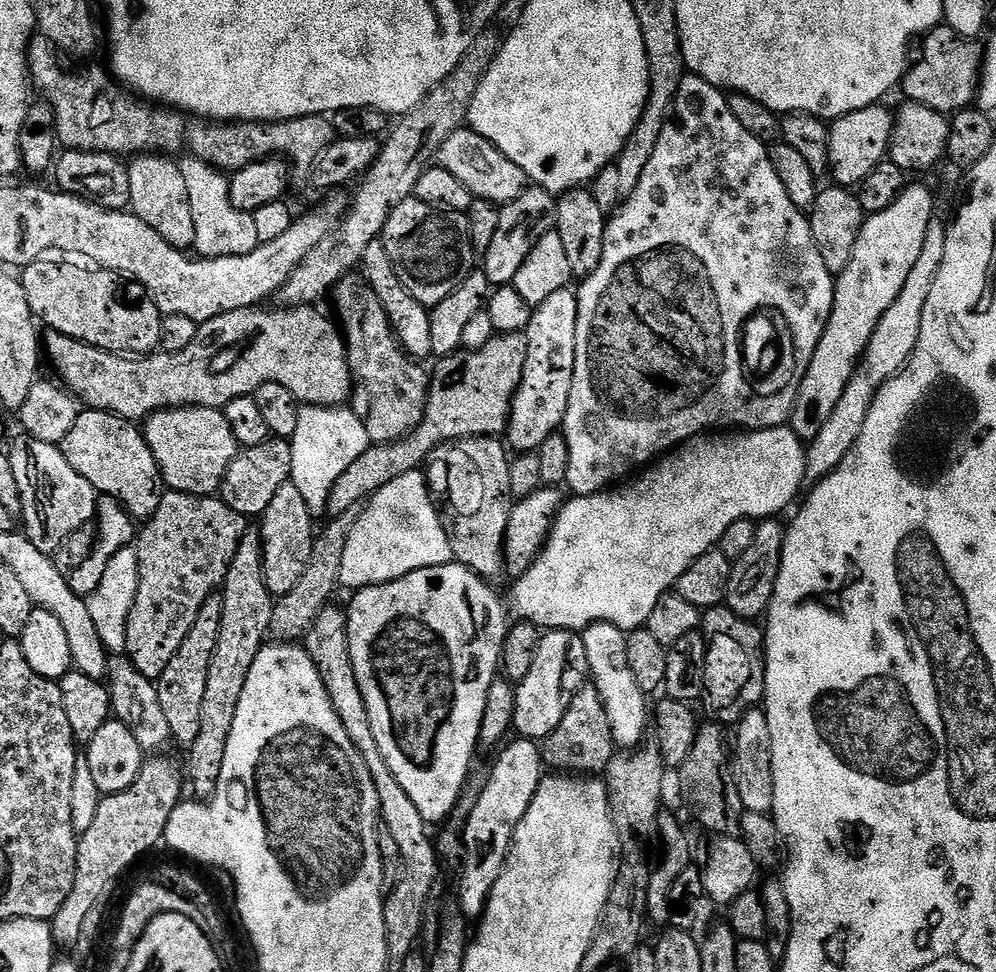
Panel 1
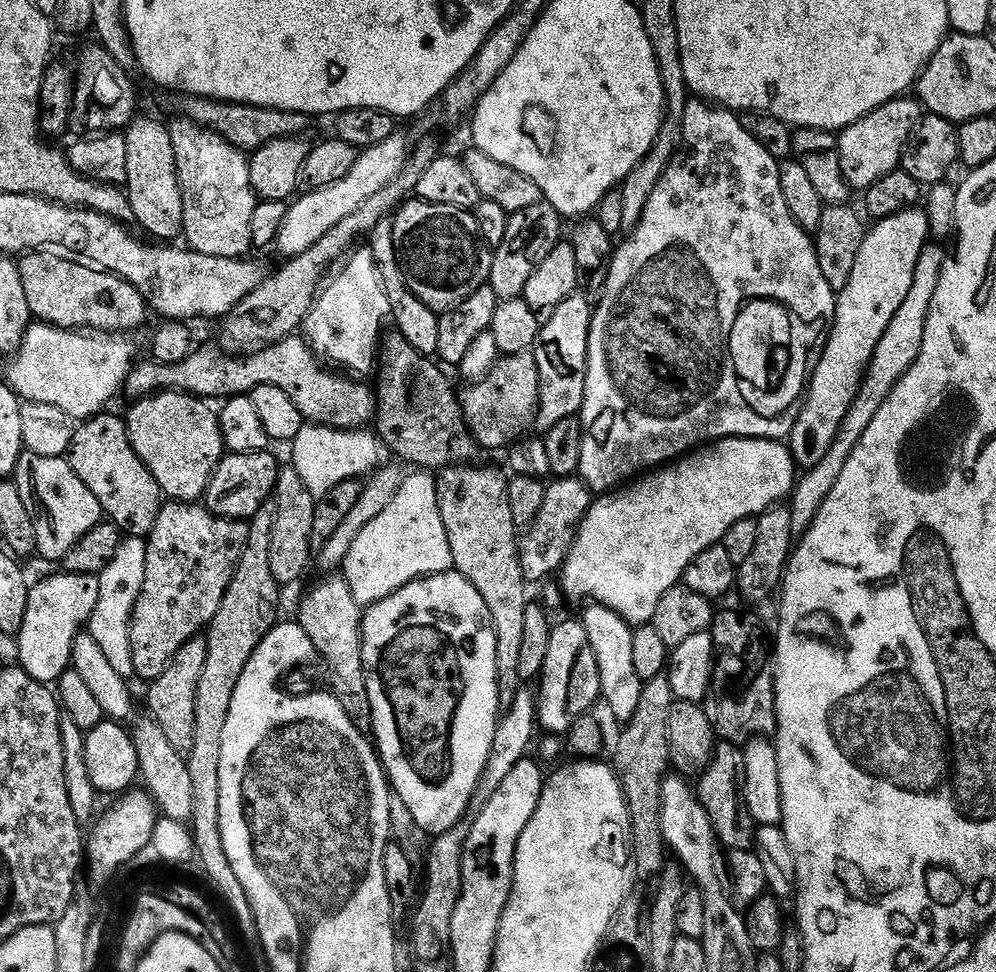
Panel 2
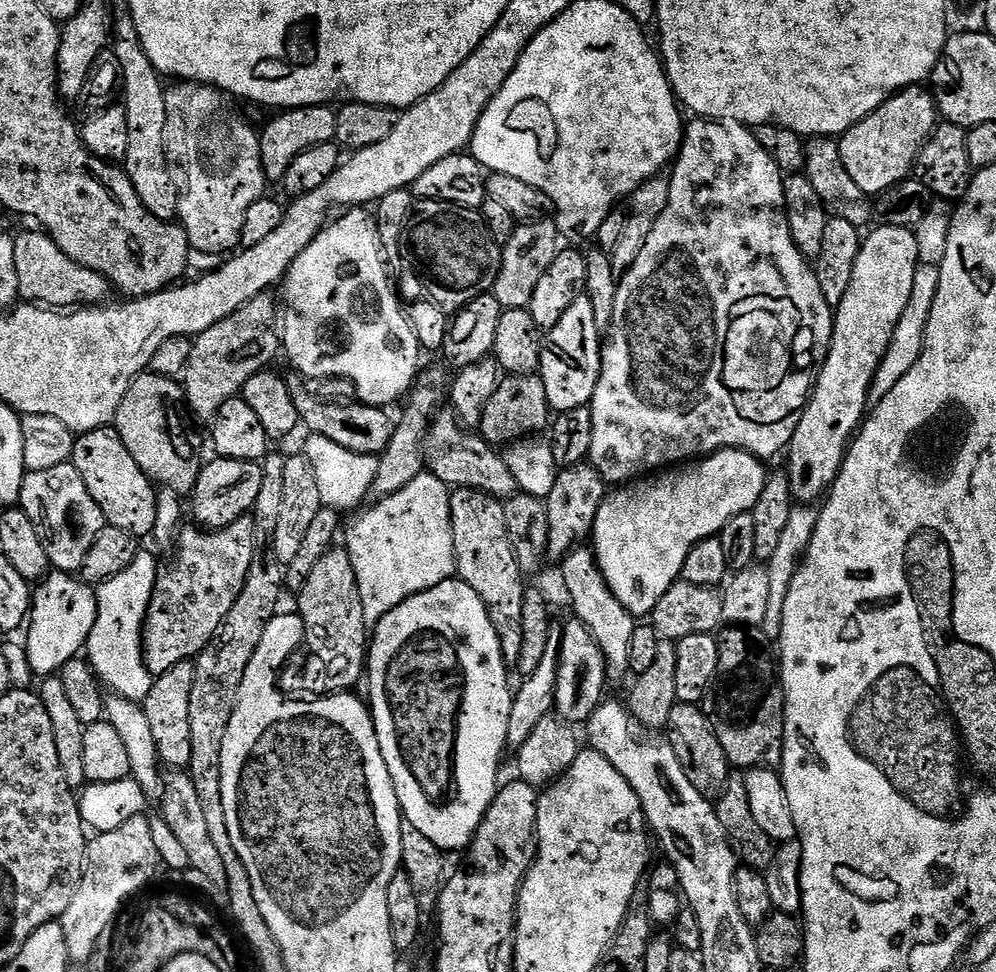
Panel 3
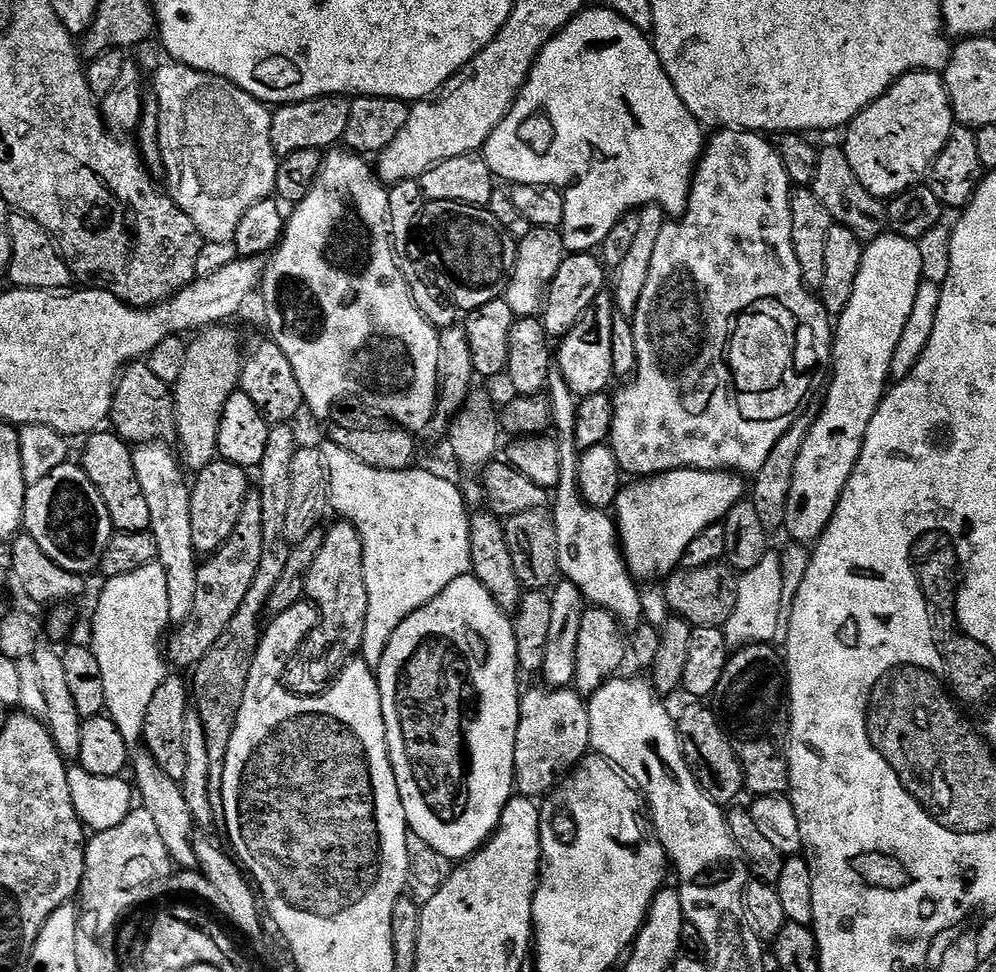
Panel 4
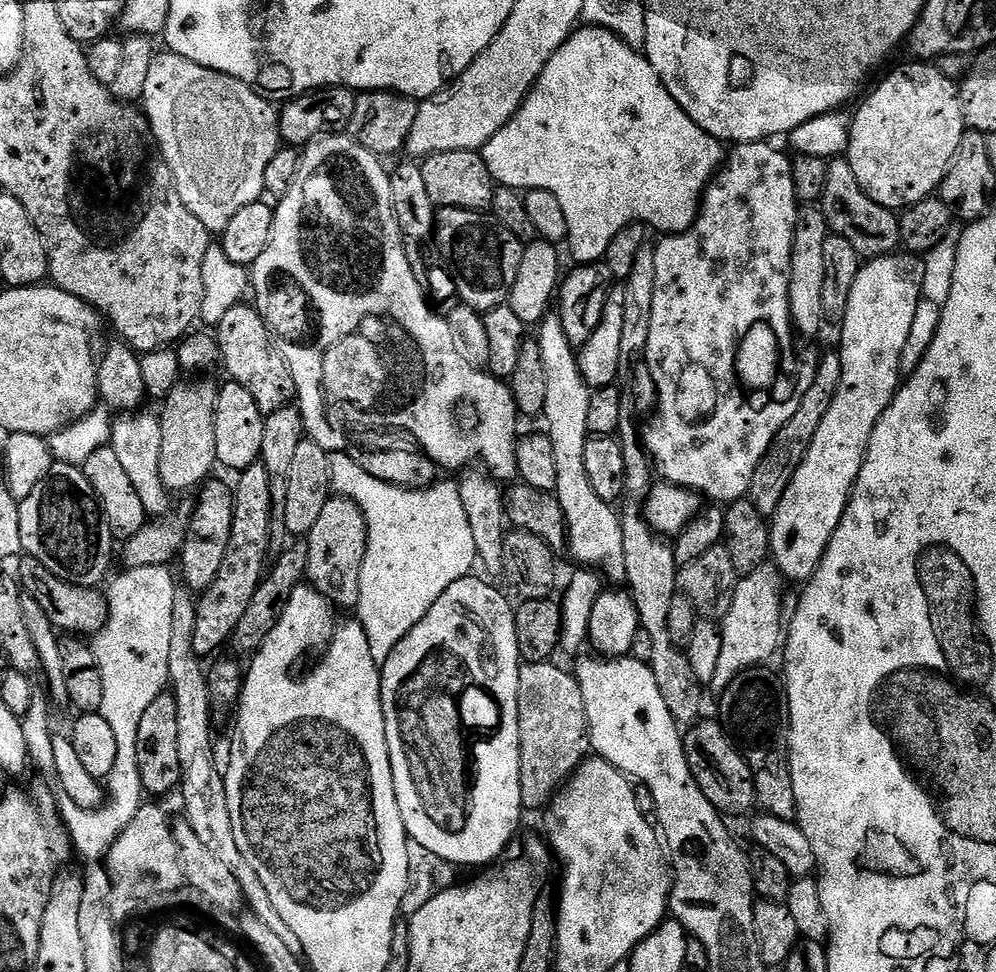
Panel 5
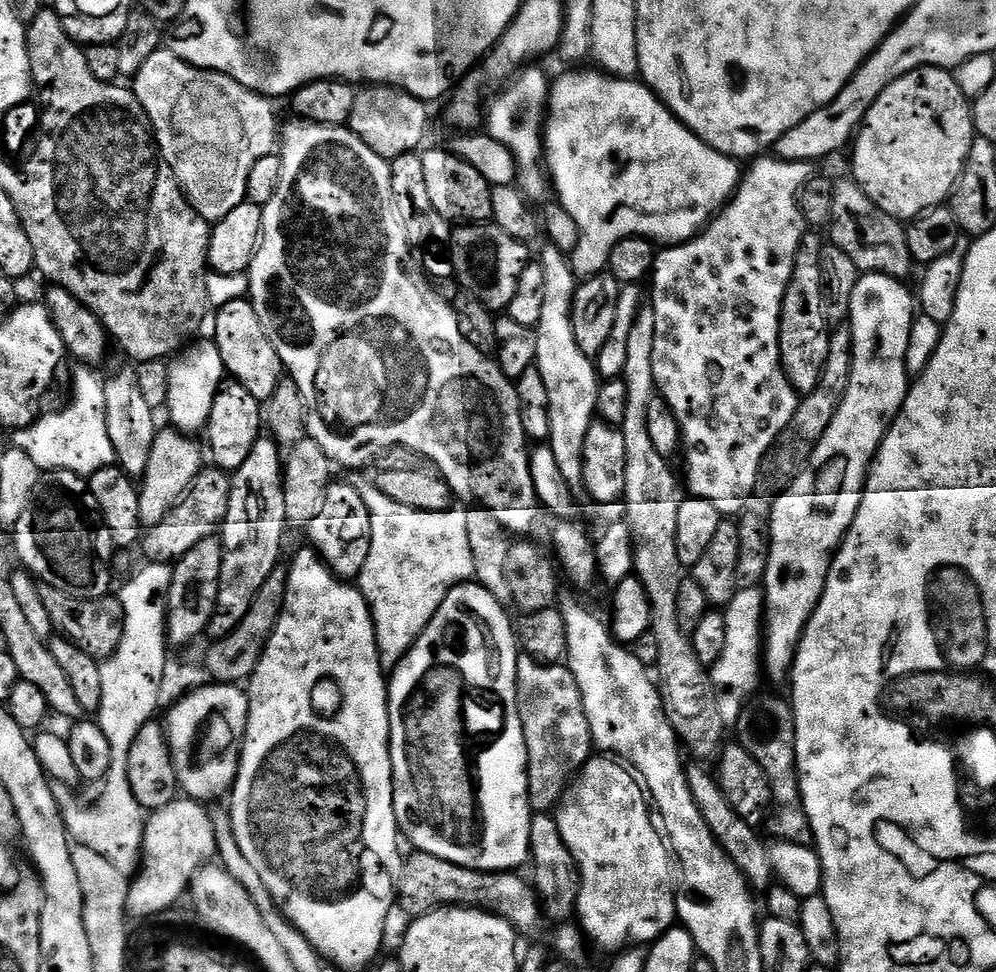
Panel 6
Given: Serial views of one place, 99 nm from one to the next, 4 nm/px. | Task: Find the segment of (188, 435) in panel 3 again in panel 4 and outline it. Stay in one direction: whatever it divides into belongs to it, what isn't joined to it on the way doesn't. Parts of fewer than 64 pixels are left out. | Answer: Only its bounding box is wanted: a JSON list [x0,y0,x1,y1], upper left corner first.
[110,363,176,446]

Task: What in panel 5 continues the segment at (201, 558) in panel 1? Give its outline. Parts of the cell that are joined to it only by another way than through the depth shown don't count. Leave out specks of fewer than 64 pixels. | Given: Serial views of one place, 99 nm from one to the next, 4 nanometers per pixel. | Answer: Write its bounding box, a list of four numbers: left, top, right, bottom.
[194,462,272,658]

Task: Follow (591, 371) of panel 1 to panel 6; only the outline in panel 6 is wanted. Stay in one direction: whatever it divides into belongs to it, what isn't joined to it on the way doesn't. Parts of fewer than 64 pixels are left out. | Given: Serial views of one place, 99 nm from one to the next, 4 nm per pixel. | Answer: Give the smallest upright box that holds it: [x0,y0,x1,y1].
[650,154,814,514]

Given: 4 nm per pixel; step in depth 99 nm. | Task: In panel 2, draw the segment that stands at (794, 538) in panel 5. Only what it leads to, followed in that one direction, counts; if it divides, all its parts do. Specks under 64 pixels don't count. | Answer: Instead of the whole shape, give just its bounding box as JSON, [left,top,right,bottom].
[786,206,929,469]

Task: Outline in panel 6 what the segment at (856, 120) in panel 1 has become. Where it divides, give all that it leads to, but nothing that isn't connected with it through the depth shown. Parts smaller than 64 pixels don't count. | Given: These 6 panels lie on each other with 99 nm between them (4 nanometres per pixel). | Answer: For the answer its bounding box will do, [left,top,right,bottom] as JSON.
[851,68,978,222]

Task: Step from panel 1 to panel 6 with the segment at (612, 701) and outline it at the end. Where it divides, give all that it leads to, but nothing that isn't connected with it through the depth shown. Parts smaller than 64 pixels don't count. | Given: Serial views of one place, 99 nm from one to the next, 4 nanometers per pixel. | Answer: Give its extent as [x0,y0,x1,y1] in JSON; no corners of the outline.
[535,246,601,494]

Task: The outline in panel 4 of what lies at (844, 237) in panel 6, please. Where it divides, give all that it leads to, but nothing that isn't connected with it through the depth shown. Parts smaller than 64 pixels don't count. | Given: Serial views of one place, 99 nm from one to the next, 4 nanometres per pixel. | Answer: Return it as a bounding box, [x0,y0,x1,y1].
[810,147,888,242]

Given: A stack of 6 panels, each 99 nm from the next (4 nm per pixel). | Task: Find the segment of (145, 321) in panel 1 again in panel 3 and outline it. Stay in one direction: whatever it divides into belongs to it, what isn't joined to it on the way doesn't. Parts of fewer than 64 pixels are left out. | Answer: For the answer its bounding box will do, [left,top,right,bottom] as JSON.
[14,230,109,310]

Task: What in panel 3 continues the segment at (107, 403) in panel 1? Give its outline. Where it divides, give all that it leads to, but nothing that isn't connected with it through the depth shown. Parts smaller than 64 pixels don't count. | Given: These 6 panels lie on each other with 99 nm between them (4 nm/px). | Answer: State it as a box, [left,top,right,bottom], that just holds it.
[287,374,394,457]

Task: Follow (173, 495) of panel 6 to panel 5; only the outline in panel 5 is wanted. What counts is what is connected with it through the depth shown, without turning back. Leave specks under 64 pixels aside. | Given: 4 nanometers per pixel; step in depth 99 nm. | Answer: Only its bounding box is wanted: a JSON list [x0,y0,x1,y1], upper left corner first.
[158,380,218,493]

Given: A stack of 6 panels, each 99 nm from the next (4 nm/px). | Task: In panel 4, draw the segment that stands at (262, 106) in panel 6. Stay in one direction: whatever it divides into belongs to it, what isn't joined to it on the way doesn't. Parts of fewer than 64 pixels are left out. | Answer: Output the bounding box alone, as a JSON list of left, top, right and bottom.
[150,62,278,243]

